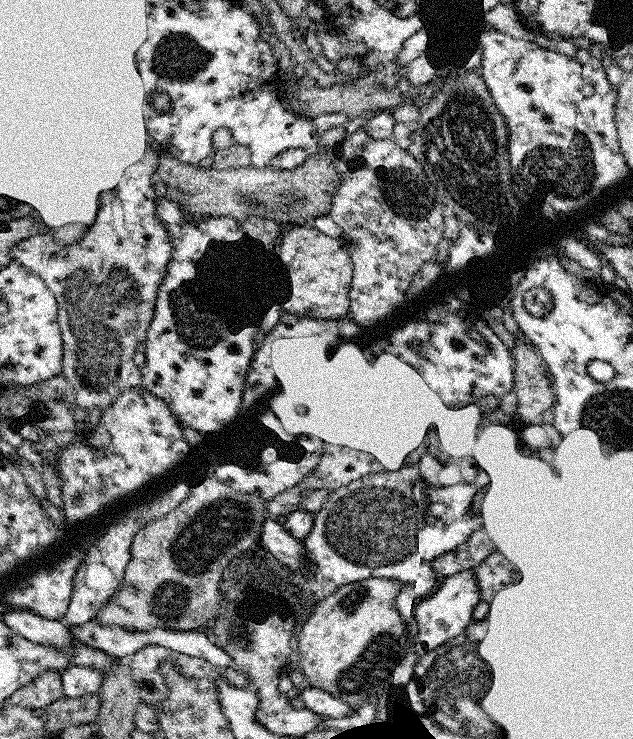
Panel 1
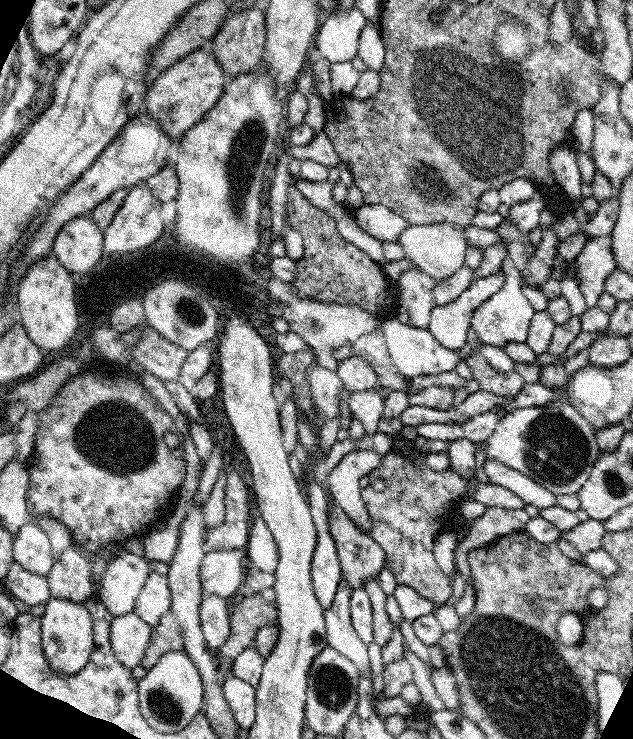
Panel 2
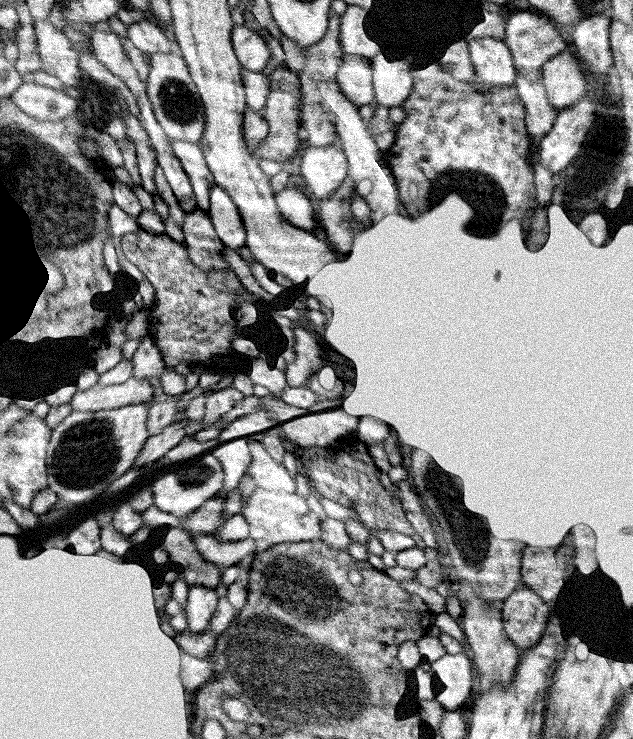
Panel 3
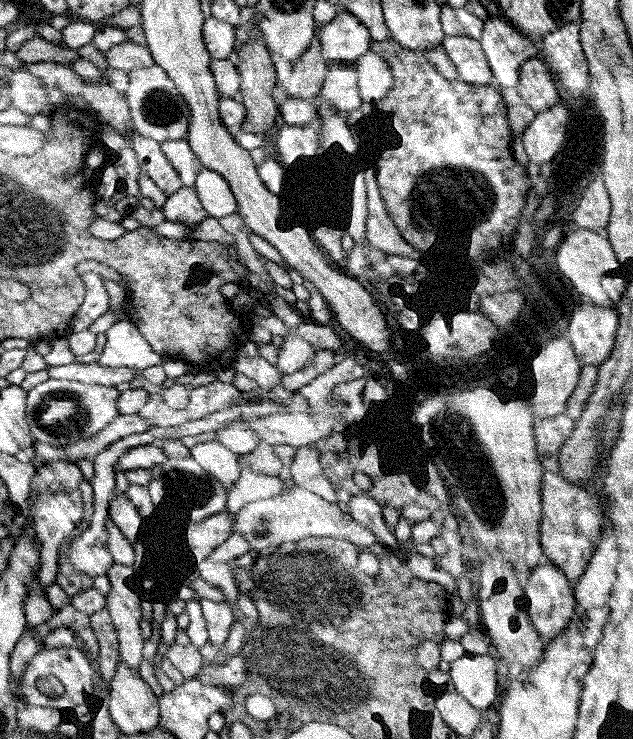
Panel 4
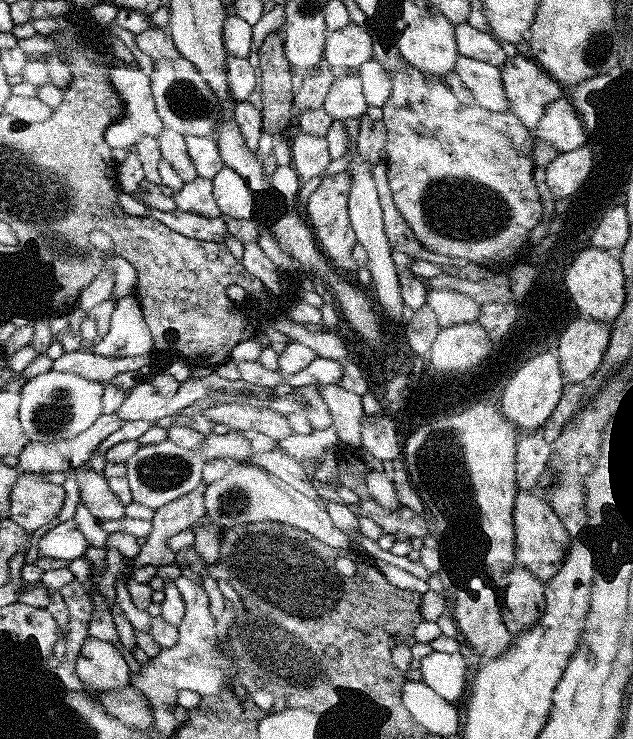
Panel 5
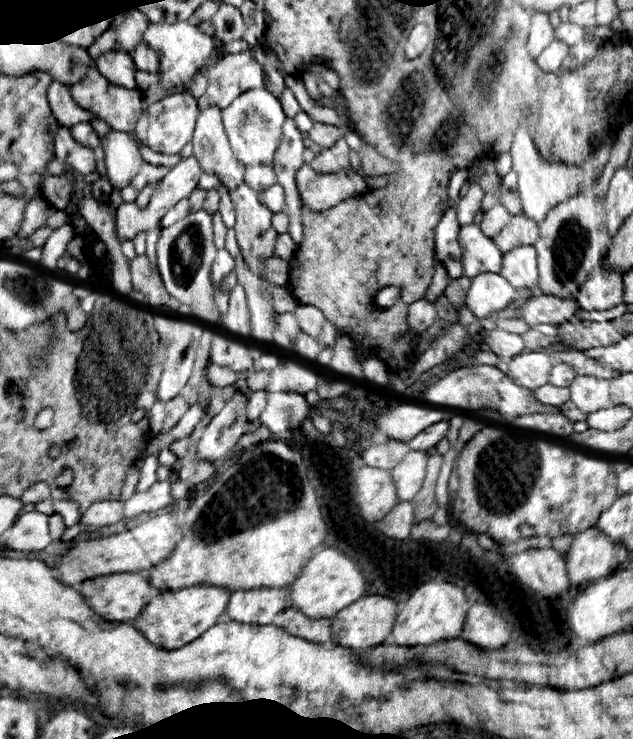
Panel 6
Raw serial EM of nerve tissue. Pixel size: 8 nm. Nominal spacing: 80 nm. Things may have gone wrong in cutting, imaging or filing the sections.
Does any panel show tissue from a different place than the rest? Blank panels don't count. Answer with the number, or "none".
1

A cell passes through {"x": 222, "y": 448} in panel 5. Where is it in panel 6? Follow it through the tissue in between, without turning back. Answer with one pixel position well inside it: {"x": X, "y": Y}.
{"x": 184, "y": 255}

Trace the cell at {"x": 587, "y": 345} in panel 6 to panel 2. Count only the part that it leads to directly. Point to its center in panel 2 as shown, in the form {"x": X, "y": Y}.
{"x": 253, "y": 611}

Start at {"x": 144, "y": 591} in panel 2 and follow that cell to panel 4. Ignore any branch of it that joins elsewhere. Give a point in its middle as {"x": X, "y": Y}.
{"x": 341, "y": 88}

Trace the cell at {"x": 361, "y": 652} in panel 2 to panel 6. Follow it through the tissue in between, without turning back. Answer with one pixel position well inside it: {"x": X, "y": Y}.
{"x": 520, "y": 269}

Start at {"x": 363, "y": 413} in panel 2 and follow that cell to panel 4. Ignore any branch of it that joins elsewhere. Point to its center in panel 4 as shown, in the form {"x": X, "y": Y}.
{"x": 266, "y": 375}

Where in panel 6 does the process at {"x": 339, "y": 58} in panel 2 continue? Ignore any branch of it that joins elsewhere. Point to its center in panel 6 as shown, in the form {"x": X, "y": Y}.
{"x": 27, "y": 534}

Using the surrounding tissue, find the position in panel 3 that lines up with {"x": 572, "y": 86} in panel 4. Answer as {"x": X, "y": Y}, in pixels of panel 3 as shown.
{"x": 597, "y": 88}

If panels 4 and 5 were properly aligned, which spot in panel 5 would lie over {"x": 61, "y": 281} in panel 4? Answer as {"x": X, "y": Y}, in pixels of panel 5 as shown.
{"x": 75, "y": 248}

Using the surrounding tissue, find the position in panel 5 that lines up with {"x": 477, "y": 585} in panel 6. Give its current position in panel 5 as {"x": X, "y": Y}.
{"x": 576, "y": 234}

